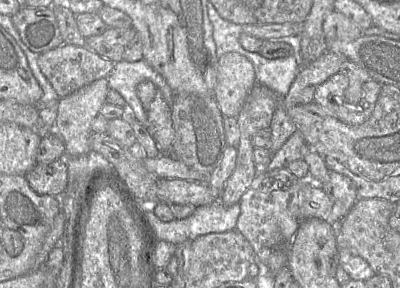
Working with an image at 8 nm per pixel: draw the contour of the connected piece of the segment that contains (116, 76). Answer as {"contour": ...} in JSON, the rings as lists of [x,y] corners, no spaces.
{"contour":[[[123,59],[114,63],[113,70],[106,79],[109,88],[120,93],[125,100],[129,114],[145,127],[147,115],[136,92],[139,83],[152,82],[161,91],[164,100],[171,108],[174,92],[166,80],[144,59],[137,62],[127,62]]]}

